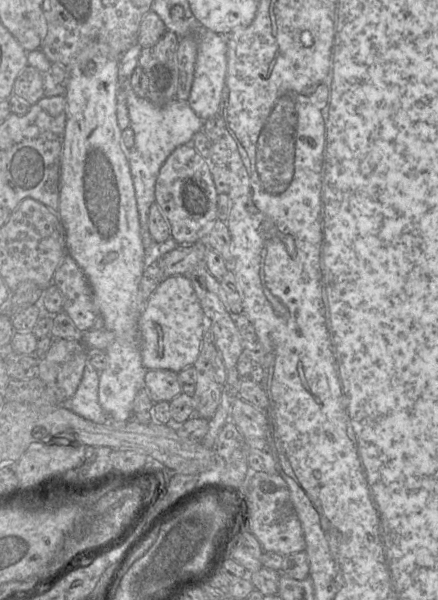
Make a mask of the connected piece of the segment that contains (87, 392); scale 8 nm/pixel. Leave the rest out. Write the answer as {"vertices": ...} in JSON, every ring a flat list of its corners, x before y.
{"vertices":[[87,360,79,386,67,405,77,415,98,424,105,424,110,421,98,401,99,374]]}

